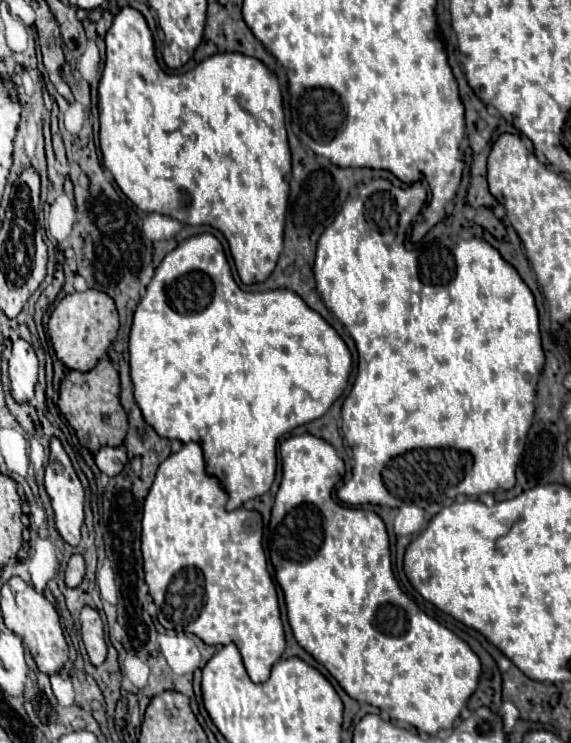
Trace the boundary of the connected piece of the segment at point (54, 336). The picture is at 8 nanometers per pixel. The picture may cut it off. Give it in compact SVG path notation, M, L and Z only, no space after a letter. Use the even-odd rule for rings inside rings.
M84 290L84 292L74 292L74 294L66 296L54 308L54 312L50 314L50 320L48 320L48 334L50 334L58 360L62 360L66 368L78 370L78 372L86 372L96 366L96 362L106 354L108 346L114 342L116 332L118 332L118 312L116 312L114 300L100 290Z

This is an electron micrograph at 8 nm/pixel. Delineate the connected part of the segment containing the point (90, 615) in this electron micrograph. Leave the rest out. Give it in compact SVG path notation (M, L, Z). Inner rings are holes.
M84 606L80 614L80 624L82 624L82 640L90 656L90 662L94 666L100 666L106 658L106 642L104 642L104 628L98 612L90 606Z

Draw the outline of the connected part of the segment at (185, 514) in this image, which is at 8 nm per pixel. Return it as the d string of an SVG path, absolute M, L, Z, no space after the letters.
M196 442L170 454L158 468L154 484L144 502L142 516L142 558L146 584L158 608L158 622L166 630L196 634L204 644L236 644L244 668L254 684L268 680L270 668L284 652L284 628L278 610L274 582L266 568L262 550L262 518L258 512L226 512L226 492L216 478L206 476L202 448Z

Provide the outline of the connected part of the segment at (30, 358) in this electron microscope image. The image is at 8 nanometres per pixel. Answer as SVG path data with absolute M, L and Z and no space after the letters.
M16 340L10 356L10 386L12 398L18 404L26 404L34 398L36 376L38 376L38 358L32 346L24 340Z

